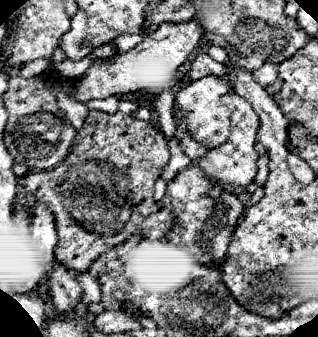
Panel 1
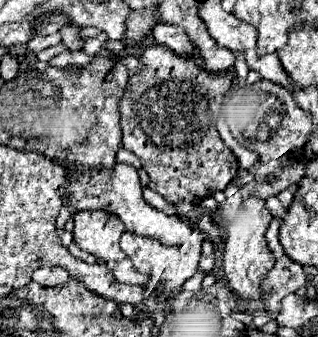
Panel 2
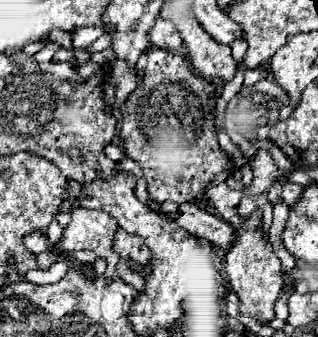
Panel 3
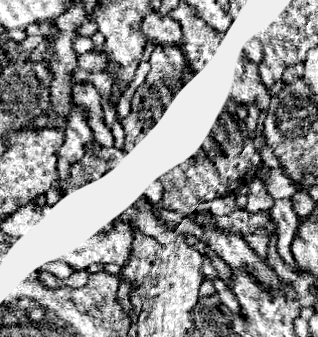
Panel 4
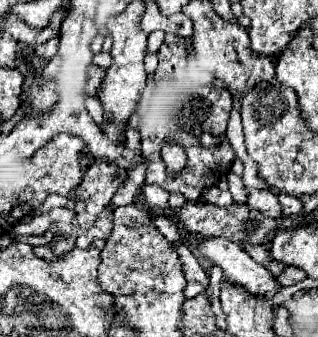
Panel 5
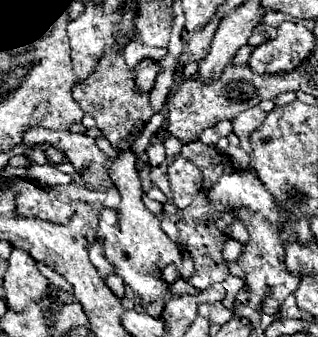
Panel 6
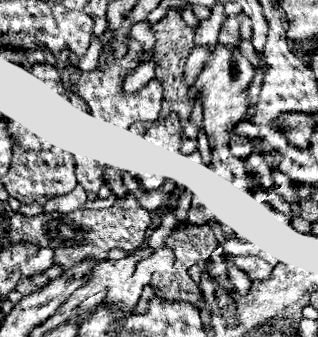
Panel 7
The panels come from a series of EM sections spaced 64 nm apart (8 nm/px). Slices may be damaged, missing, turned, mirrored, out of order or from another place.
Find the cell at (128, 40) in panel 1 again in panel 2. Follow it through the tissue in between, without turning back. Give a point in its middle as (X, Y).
(273, 204)

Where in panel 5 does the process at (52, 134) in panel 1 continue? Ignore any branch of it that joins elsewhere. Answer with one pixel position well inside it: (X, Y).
(292, 159)

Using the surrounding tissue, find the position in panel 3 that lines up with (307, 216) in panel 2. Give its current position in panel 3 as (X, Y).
(310, 215)

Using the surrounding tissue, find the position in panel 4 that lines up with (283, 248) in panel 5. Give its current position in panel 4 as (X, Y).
(303, 253)

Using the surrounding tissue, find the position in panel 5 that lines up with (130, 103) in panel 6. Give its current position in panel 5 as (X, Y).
(144, 249)

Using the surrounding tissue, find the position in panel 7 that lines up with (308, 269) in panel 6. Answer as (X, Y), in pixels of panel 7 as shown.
(73, 17)

